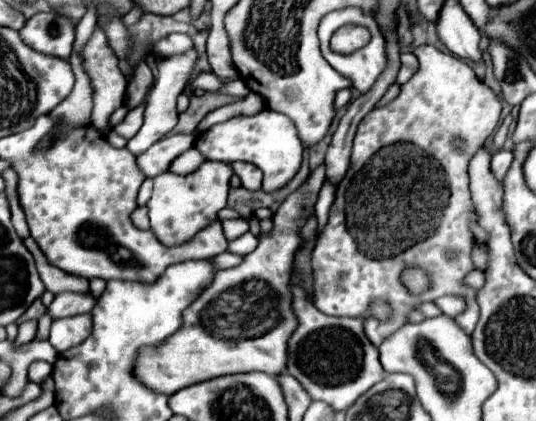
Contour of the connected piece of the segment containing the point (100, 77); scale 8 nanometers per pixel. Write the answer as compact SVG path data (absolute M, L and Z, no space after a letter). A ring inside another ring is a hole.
M97 28L83 50L85 70L91 76L95 94L93 94L93 120L91 124L105 132L109 130L109 114L123 106L125 94L125 76L119 70L118 60L108 44L107 37L101 28Z

